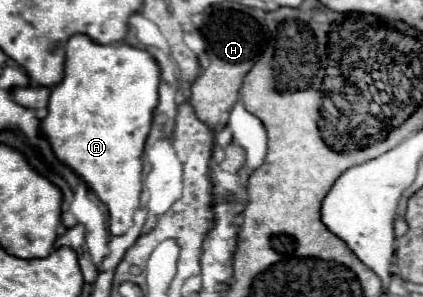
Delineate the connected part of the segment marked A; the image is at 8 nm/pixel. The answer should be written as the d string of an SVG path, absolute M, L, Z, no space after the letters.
M73 35L67 43L67 59L63 81L51 89L49 113L43 119L43 133L49 137L55 155L61 163L71 167L109 209L111 235L123 235L133 225L133 213L139 207L143 187L143 149L151 131L153 111L157 107L157 87L161 81L161 67L149 51L131 47L127 43L101 45L89 35Z

